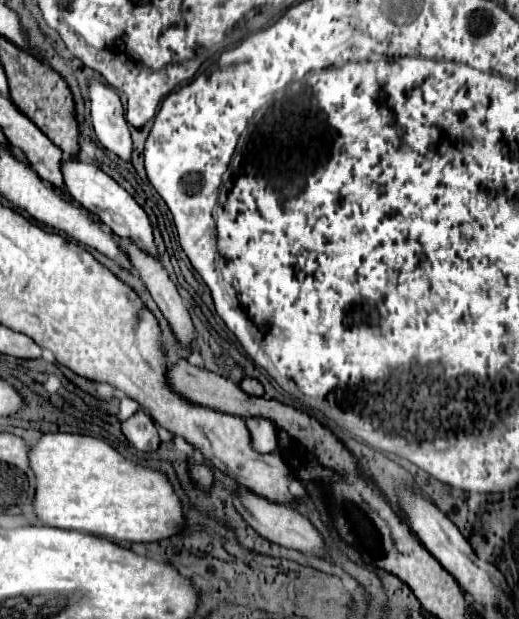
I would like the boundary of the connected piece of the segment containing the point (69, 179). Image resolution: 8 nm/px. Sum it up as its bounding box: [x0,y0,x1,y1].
[60,160,156,254]

